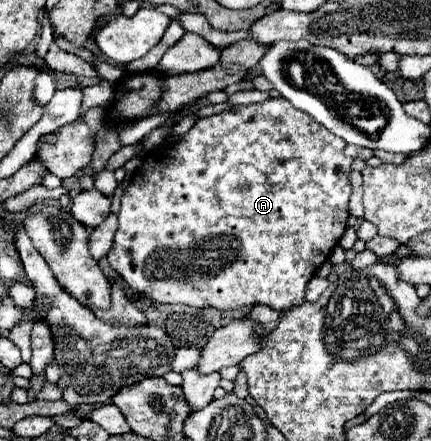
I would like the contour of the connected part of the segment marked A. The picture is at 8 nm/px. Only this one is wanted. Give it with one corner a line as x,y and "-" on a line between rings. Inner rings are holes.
268,99
264,103
252,103
246,107
238,107
234,111
224,111
206,119
198,119
198,123
182,137
180,143
170,145
164,143
162,147
150,151
140,169
134,173
132,185
122,195
122,209
118,213
120,227
114,235
114,245
108,253
108,263
114,271
120,273
120,277
136,291
144,293
146,297
158,301
158,303
184,303
190,307
216,307
222,311
230,309
242,309
246,305
272,305
274,309
286,309
292,305
304,303
304,291
308,281
316,275
316,269
330,259
330,253
334,245
340,241
346,219
348,219
348,197
352,191
352,185
348,181
348,171
352,165
352,159
344,155
346,143
340,141
334,133
328,133
328,129
316,125
308,113
294,109
290,101

